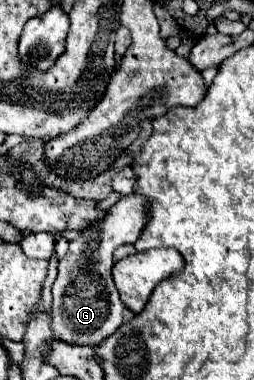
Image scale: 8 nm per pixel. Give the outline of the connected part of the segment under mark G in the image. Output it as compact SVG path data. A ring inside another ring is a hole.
M130 193L120 197L120 201L104 213L102 221L94 221L90 229L84 229L70 243L70 249L58 265L58 277L52 285L54 301L50 309L50 329L56 341L96 347L124 323L124 305L112 281L112 255L116 247L136 243L144 229L142 225L148 221L146 215L148 199Z

